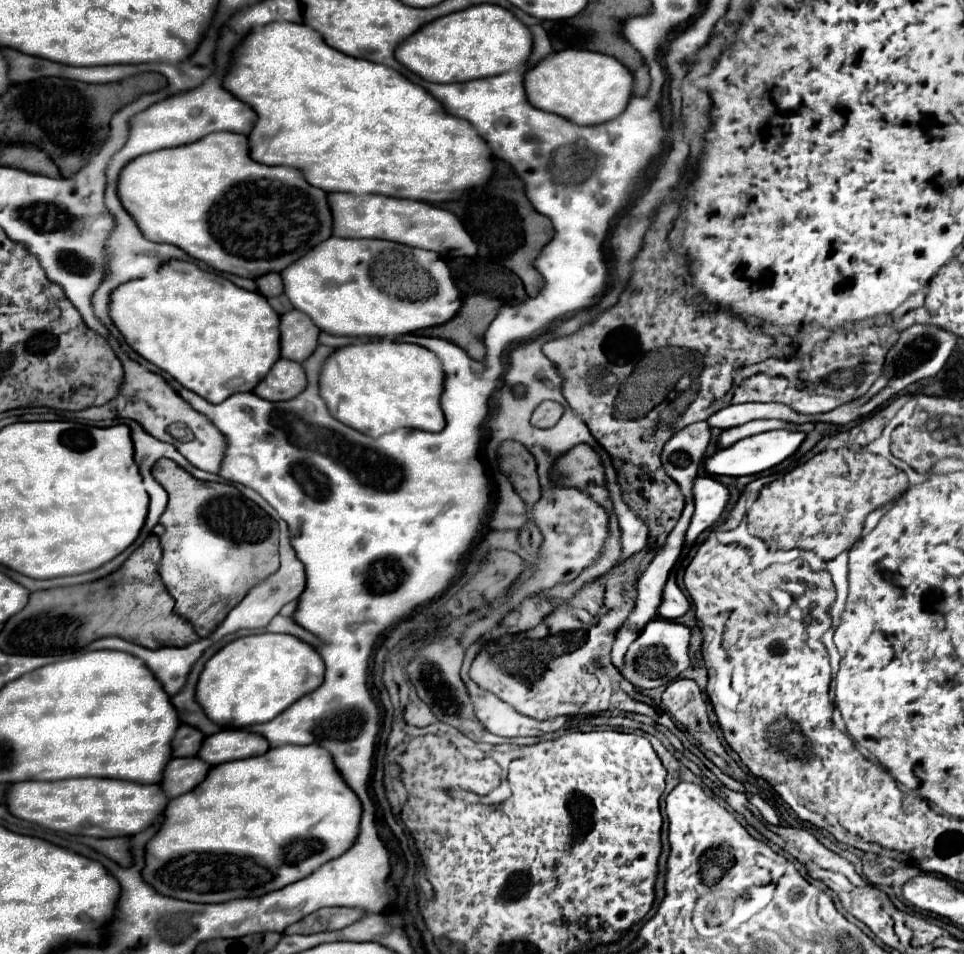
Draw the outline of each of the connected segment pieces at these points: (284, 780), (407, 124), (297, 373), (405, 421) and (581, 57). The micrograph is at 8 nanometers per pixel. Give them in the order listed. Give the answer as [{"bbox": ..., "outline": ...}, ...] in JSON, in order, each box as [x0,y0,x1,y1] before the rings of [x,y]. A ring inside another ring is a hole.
[{"bbox":[143,744,363,904],"outline":[[[309,744],[309,746],[281,746],[281,748],[271,748],[267,754],[259,756],[259,758],[251,758],[251,760],[239,760],[239,762],[225,762],[219,766],[213,766],[207,774],[207,778],[191,792],[171,800],[169,806],[169,820],[165,814],[163,826],[161,830],[155,834],[153,842],[147,844],[145,848],[145,870],[143,870],[143,878],[161,894],[171,896],[171,898],[179,898],[179,900],[189,900],[189,902],[203,902],[203,904],[219,904],[219,902],[229,902],[229,900],[237,900],[237,898],[257,898],[275,890],[281,890],[297,880],[307,878],[309,874],[313,874],[319,866],[323,866],[325,862],[341,856],[343,852],[347,852],[353,842],[359,836],[359,822],[361,822],[361,814],[363,814],[363,806],[359,804],[357,794],[349,788],[349,784],[343,780],[341,772],[335,770],[335,762],[333,756],[321,748],[319,744]]]},{"bbox":[225,22,495,202],"outline":[[[273,22],[263,28],[255,28],[235,50],[233,68],[227,76],[225,86],[233,90],[233,94],[247,102],[257,112],[257,124],[255,130],[249,134],[251,142],[251,158],[265,164],[285,164],[293,166],[297,170],[303,170],[303,176],[311,186],[317,186],[325,192],[351,192],[351,194],[381,194],[381,196],[393,196],[393,198],[407,198],[407,200],[419,200],[419,202],[449,202],[449,200],[461,200],[471,188],[483,188],[495,174],[493,164],[493,150],[491,146],[475,132],[471,122],[451,116],[439,100],[435,100],[431,94],[427,94],[421,86],[407,80],[403,74],[399,74],[393,68],[387,68],[383,64],[351,58],[331,46],[327,46],[319,32],[313,32],[305,24],[293,24],[293,22]]]},{"bbox":[253,358,307,402],"outline":[[[281,358],[253,390],[259,398],[269,402],[283,402],[299,396],[307,388],[307,374],[299,362]]]},{"bbox":[319,340,445,438],"outline":[[[371,340],[335,350],[323,366],[319,392],[331,416],[339,422],[377,438],[397,428],[441,432],[445,414],[441,410],[445,372],[437,354],[417,344]]]},{"bbox":[525,50,633,126],"outline":[[[561,50],[527,72],[525,90],[535,108],[559,114],[579,126],[597,126],[615,120],[633,96],[633,74],[615,58],[589,50]]]}]

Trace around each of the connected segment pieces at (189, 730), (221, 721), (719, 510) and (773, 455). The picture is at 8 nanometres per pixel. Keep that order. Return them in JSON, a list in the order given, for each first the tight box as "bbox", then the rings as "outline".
[{"bbox":[173,724,205,756],"outline":[[[181,724],[177,730],[177,736],[173,740],[173,756],[197,756],[201,750],[201,744],[205,740],[205,734],[193,726]]]},{"bbox":[197,634,325,728],"outline":[[[255,634],[229,642],[203,668],[197,702],[223,728],[245,728],[279,716],[293,702],[323,684],[325,662],[315,648],[291,634]]]},{"bbox":[687,476,729,544],"outline":[[[699,476],[695,480],[695,514],[687,530],[687,544],[695,544],[699,534],[711,528],[729,504],[729,490],[725,484],[711,476]]]},{"bbox":[705,430,807,476],"outline":[[[771,430],[771,432],[749,436],[725,450],[719,450],[709,460],[705,460],[705,470],[709,474],[717,474],[717,476],[745,476],[745,474],[765,472],[765,470],[781,464],[789,456],[793,456],[797,452],[797,448],[801,446],[801,442],[805,440],[805,436],[807,436],[805,432],[789,432],[789,430]]]}]

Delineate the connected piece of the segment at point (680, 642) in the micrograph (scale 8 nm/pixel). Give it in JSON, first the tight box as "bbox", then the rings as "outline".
{"bbox":[623,618,691,688],"outline":[[[653,618],[639,634],[639,638],[631,644],[625,658],[623,676],[637,688],[657,688],[671,684],[691,664],[689,640],[691,640],[691,630],[685,624],[665,618]]]}

